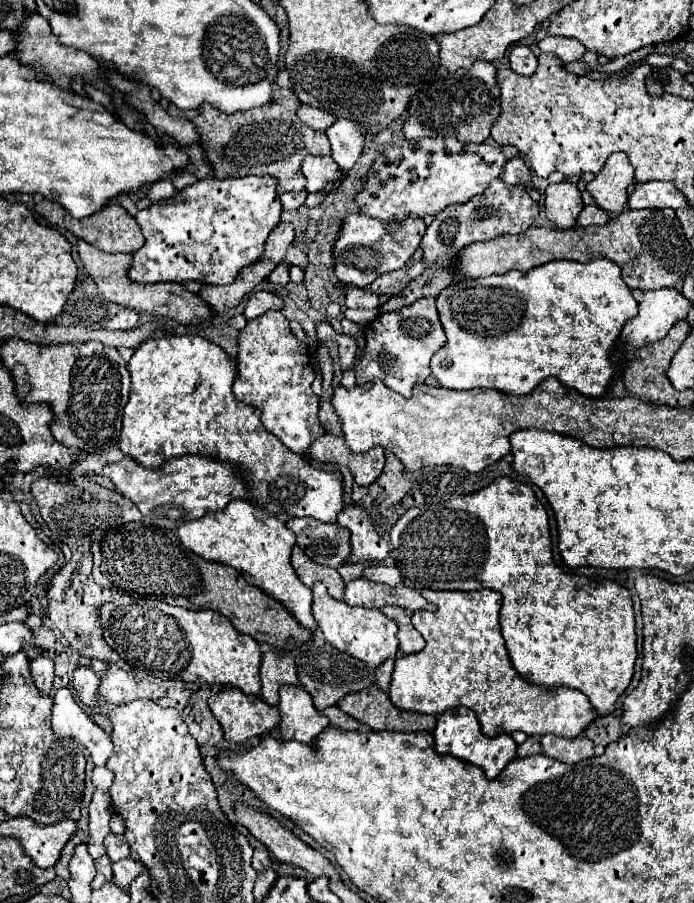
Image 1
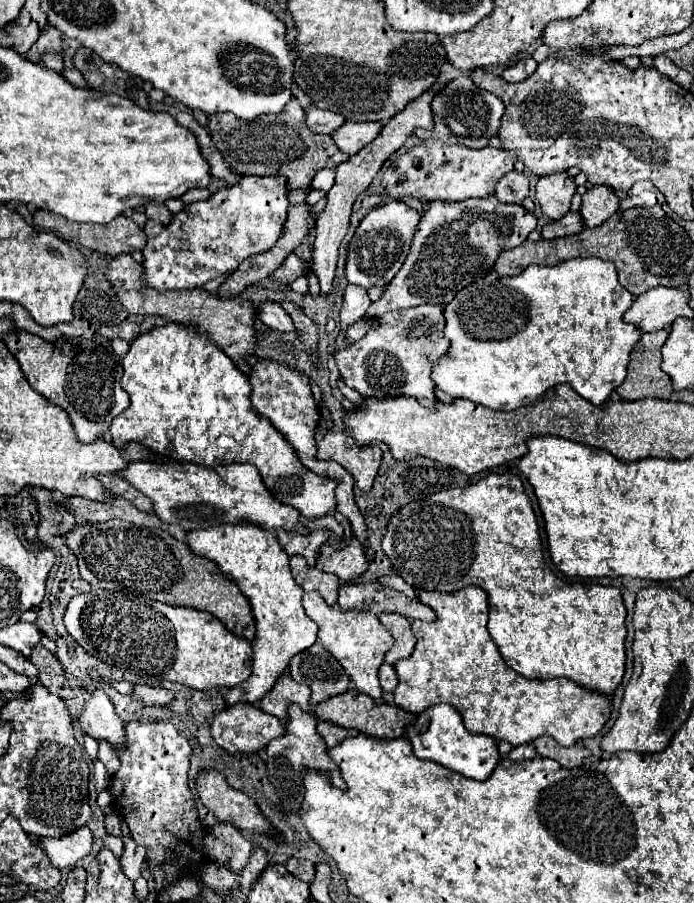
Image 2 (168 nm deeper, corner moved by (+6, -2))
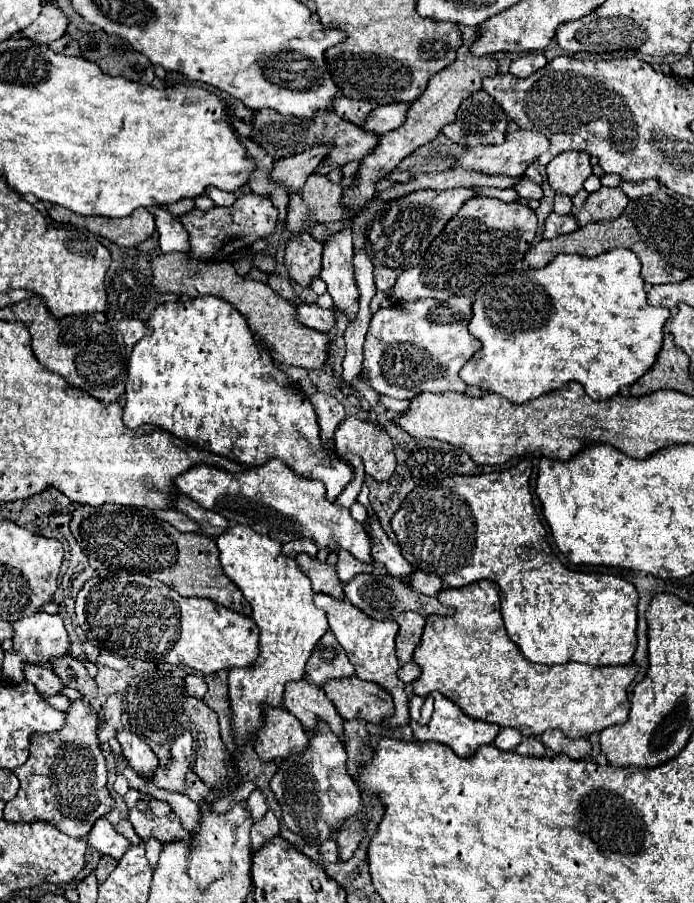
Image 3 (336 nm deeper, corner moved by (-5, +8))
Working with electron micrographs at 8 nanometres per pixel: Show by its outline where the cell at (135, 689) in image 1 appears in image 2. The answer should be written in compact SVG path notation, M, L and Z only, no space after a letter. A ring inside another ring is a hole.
M136 685L134 695L144 701L146 705L168 705L170 701L174 701L176 693L164 687L148 687L148 685Z

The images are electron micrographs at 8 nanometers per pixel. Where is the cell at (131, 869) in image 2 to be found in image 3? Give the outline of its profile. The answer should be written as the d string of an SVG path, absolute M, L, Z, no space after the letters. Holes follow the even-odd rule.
M141 799L137 803L137 807L133 807L129 811L129 821L131 821L135 833L141 837L143 843L147 843L149 839L157 839L161 843L169 843L169 841L191 841L189 839L191 835L181 827L181 823L179 823L179 819L175 815L153 819L145 799Z

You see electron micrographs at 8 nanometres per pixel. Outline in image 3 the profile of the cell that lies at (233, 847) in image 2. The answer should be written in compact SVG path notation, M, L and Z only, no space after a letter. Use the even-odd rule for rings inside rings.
M255 789L255 791L249 795L249 799L247 799L247 809L251 811L253 823L257 823L257 821L267 813L267 805L265 805L265 799L263 799L263 795L261 795L259 789Z

